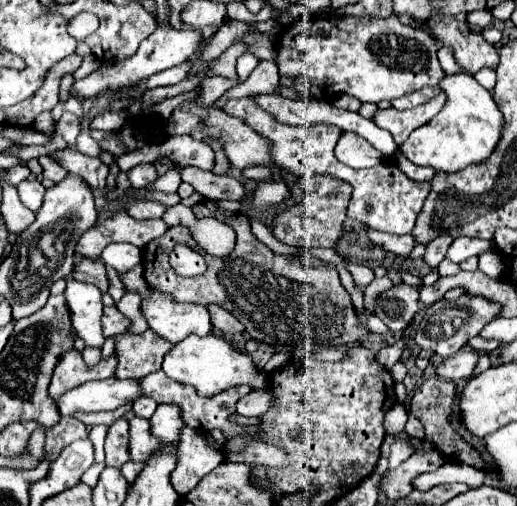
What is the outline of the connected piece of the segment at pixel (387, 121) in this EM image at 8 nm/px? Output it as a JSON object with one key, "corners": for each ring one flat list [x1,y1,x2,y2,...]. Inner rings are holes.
{"corners":[[438,93,430,101,414,109,406,109,406,111,398,111,394,107,378,109,372,121,380,129,386,129,388,133,392,133,392,137,396,139,396,145,402,145,416,127,422,127,424,123,428,123,444,107,444,101,446,101,446,95]]}

